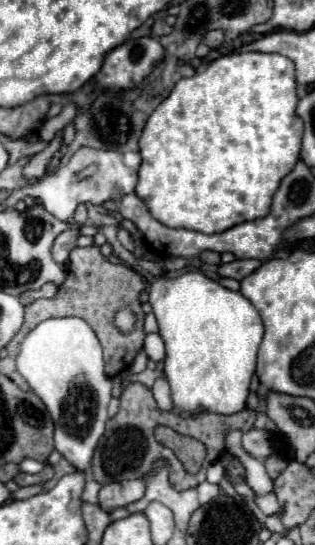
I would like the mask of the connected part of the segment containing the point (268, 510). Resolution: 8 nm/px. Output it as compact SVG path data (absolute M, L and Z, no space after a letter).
M273 492L269 494L263 494L263 496L255 496L255 504L261 508L263 514L271 516L271 514L279 514L279 504L277 504L277 498Z

